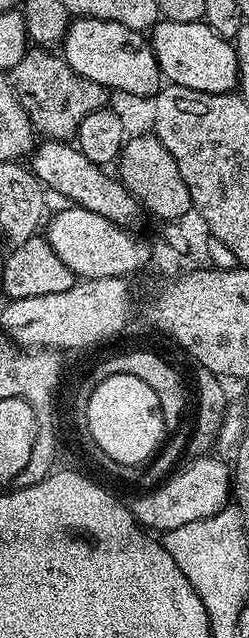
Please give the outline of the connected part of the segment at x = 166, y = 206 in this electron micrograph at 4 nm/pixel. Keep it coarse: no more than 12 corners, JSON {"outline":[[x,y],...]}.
{"outline":[[130,135],[119,179],[162,222],[193,208],[171,150]]}

